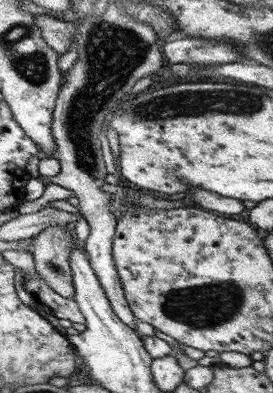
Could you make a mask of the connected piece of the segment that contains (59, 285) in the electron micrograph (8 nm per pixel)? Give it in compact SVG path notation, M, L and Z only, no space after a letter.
M56 225L33 238L31 245L36 272L45 278L49 288L65 298L75 296L69 255L76 241L72 226Z

